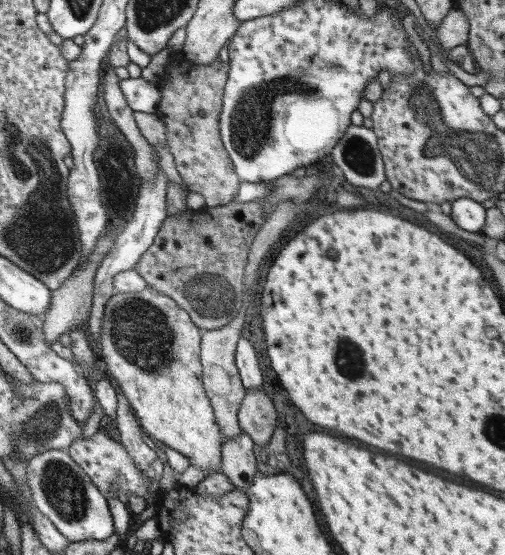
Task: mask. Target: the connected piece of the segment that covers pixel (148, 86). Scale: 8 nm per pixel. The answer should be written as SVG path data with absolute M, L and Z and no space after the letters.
M129 77L129 79L120 80L120 87L134 112L158 114L162 92L157 82L145 80L143 77Z

